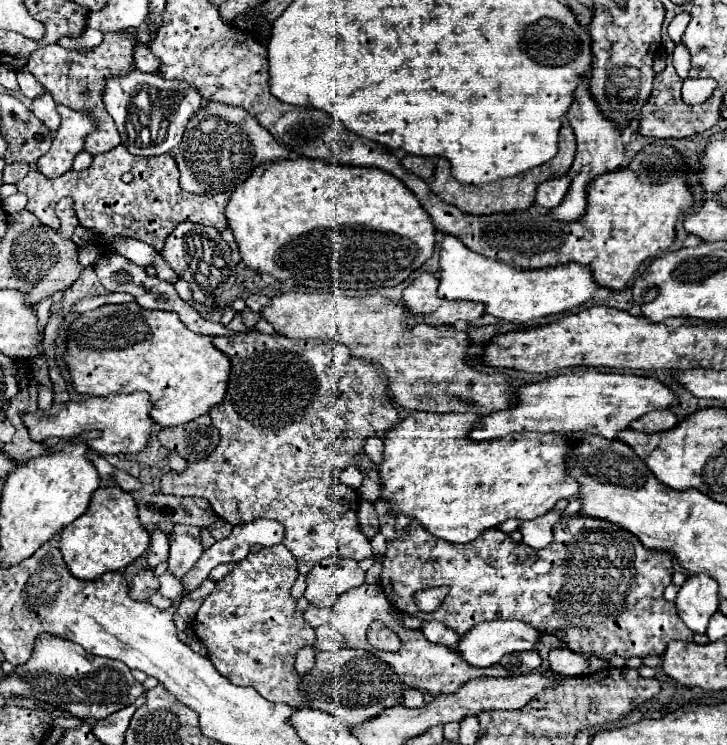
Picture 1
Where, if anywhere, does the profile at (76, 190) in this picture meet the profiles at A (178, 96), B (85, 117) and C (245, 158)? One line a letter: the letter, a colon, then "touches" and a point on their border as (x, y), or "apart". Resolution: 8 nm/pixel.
A: touches (142, 155)
B: touches (51, 177)
C: touches (190, 191)

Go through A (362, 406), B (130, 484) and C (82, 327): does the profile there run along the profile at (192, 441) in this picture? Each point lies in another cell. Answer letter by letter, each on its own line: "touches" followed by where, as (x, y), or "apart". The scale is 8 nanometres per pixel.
A: touches (217, 444)
B: apart
C: touches (185, 423)

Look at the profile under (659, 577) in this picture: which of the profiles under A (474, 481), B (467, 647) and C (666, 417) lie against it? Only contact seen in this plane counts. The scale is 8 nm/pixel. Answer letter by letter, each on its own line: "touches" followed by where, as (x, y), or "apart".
A: touches (446, 539)
B: touches (505, 620)
C: apart

